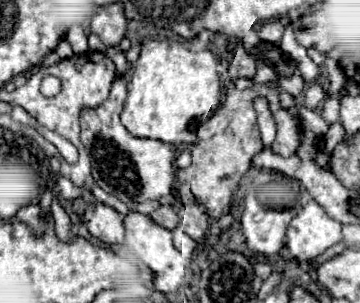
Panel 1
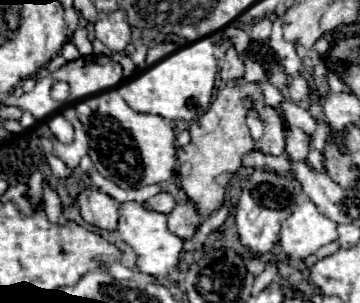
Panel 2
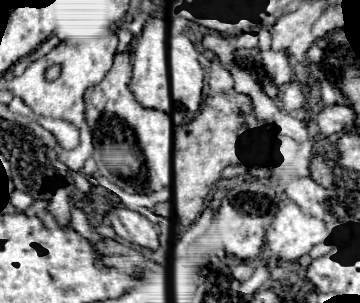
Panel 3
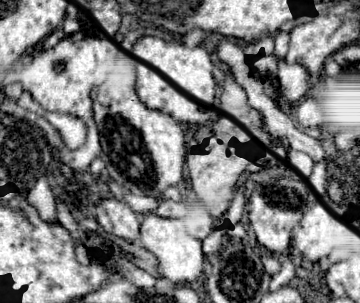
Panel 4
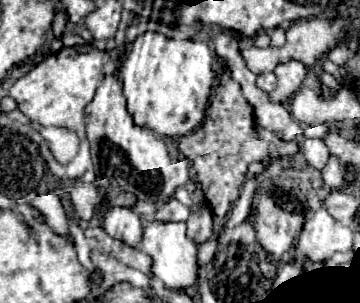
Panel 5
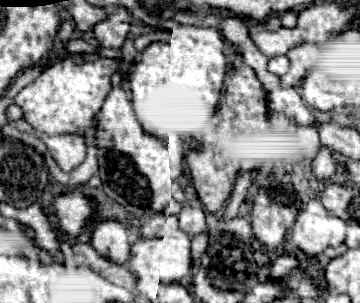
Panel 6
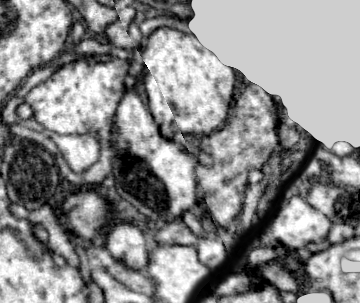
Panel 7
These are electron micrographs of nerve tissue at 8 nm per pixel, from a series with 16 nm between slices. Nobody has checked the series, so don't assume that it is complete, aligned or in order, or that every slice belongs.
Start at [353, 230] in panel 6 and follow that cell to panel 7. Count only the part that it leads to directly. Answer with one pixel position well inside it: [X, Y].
[339, 233]

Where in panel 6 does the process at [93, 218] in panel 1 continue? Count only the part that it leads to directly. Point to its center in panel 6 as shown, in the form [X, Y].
[110, 239]

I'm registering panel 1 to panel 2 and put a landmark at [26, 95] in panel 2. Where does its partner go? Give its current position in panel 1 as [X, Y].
[17, 91]

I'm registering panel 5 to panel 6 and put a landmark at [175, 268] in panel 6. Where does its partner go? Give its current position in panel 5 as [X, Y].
[182, 278]

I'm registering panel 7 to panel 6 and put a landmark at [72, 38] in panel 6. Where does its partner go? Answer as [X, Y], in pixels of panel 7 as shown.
[83, 38]

